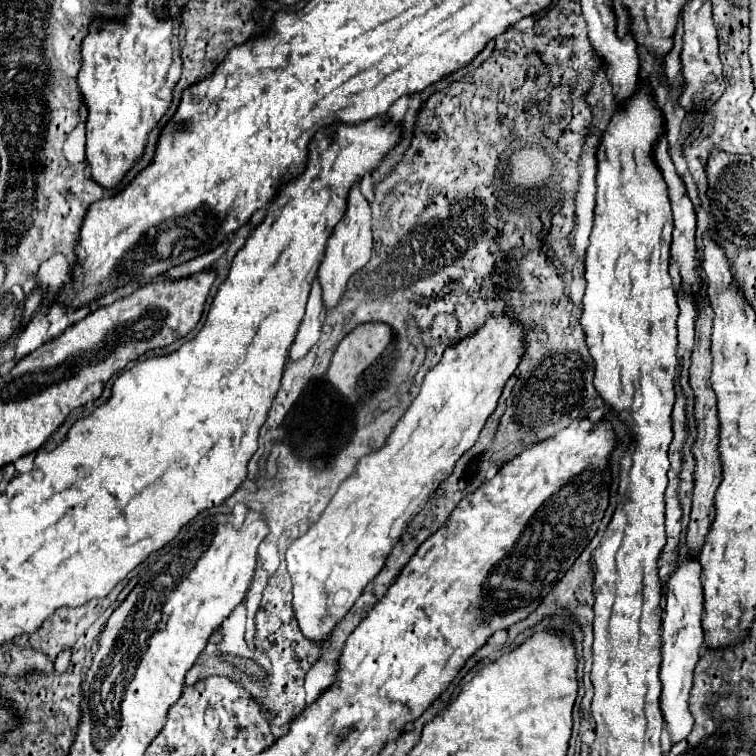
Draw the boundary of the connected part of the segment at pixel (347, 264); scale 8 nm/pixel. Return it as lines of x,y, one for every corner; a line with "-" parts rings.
359,182
353,184
347,198
347,212
341,222
333,228
333,234
327,240
327,248
323,254
323,262
319,266
319,282
323,286
323,302
325,308
333,308
337,300
343,296
347,280
353,272
363,268
373,254
373,236
371,236
371,210
367,198
359,190

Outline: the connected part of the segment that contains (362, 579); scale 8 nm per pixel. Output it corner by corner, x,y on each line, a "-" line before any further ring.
491,316
477,330
477,334
457,342
455,346
449,346
439,364
425,376
419,396
395,424
385,446
359,460
355,474
339,486
321,518
309,528
305,536
295,540
287,548
287,570
291,574
293,592
292,606
301,632
309,640
325,640
331,634
335,624
355,604
367,582
371,582
379,574
387,554
405,532
409,520
413,520
421,512
441,480
445,480
453,472
459,456
475,444
485,420
497,406
507,378
519,366
521,352
523,328
513,324
513,320
509,318
497,316

